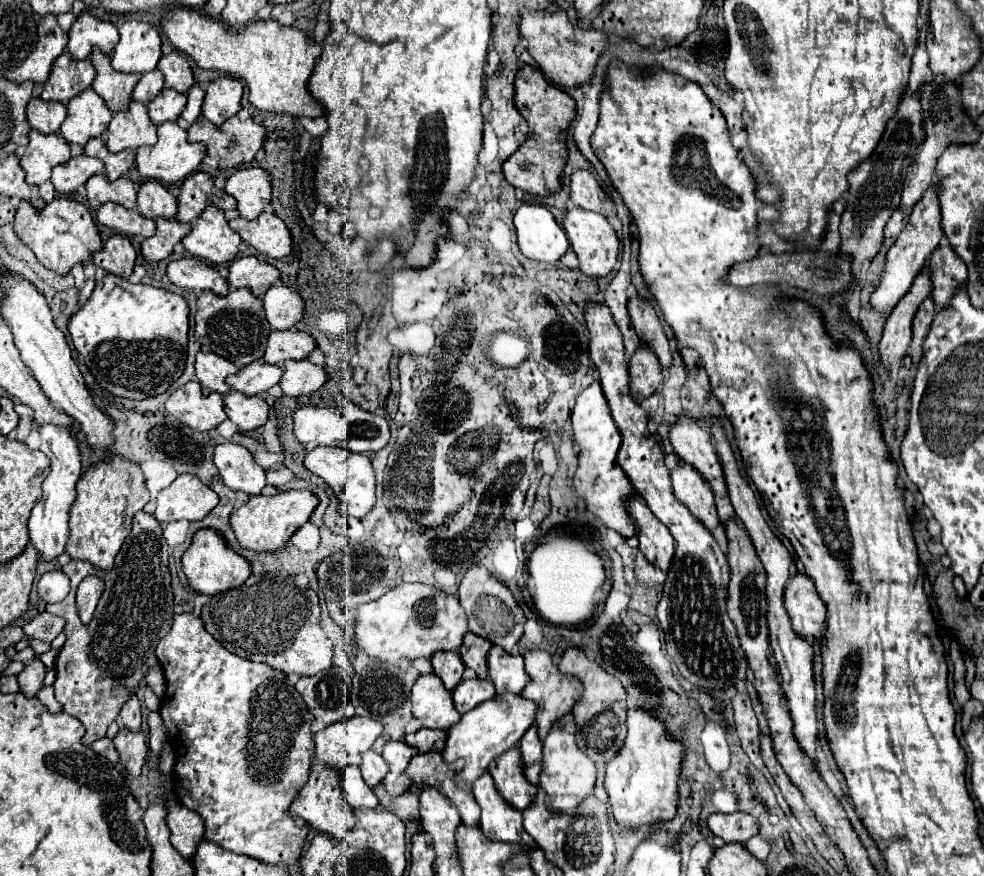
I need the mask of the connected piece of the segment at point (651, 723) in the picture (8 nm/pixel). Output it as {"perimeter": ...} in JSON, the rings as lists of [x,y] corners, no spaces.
{"perimeter":[[[628,708],[626,726],[628,736],[622,748],[616,758],[606,764],[606,790],[614,820],[624,828],[624,832],[630,832],[676,816],[678,776],[684,762],[684,746],[666,730],[664,722],[642,708]]]}

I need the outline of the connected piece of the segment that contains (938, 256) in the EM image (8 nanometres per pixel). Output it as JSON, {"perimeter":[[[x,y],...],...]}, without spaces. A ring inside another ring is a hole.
{"perimeter":[[[938,246],[928,262],[932,270],[932,300],[938,308],[948,304],[948,298],[952,298],[952,292],[960,288],[960,284],[966,282],[968,272],[966,264],[956,256],[956,252],[950,246]]]}

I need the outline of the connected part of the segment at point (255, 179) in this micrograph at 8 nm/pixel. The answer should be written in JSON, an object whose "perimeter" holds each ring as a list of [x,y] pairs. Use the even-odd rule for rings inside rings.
{"perimeter":[[[244,168],[226,180],[224,188],[238,202],[242,218],[258,218],[260,212],[270,204],[272,188],[268,172],[262,168]]]}

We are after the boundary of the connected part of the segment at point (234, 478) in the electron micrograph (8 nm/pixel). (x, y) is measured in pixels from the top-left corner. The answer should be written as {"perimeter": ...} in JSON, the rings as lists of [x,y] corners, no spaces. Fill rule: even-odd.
{"perimeter":[[[224,442],[214,448],[214,464],[232,490],[260,494],[266,484],[266,472],[254,462],[254,456],[240,444]]]}

